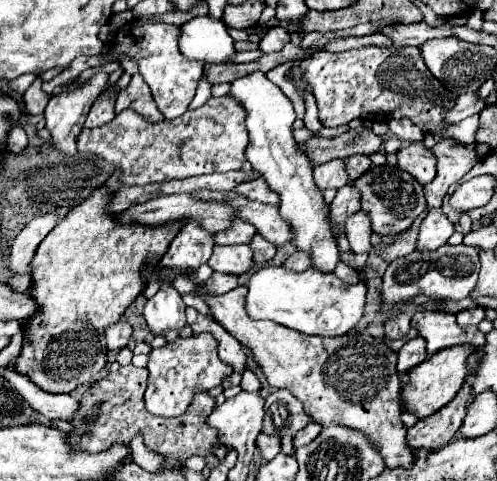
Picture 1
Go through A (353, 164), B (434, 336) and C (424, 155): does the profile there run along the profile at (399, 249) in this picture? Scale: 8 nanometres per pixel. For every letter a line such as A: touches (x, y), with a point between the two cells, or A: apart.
A: apart
B: apart
C: apart

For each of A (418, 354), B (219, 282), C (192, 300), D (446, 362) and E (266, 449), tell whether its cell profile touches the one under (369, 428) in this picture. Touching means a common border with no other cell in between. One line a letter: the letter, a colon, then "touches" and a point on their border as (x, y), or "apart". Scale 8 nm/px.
A: touches (396, 368)
B: touches (217, 293)
C: touches (203, 300)
D: touches (400, 398)
E: apart

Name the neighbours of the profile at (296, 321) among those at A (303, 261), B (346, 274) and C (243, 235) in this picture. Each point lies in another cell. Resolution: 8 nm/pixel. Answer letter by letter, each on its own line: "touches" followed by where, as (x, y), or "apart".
A: touches (295, 271)
B: touches (344, 281)
C: apart

